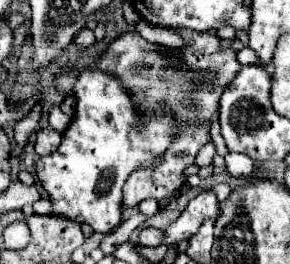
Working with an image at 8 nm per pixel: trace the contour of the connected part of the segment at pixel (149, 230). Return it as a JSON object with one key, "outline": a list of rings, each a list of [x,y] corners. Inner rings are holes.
{"outline":[[[144,227],[144,229],[140,231],[138,241],[140,241],[142,245],[156,247],[156,245],[162,243],[162,231],[160,231],[160,229],[154,229],[154,227]]]}

